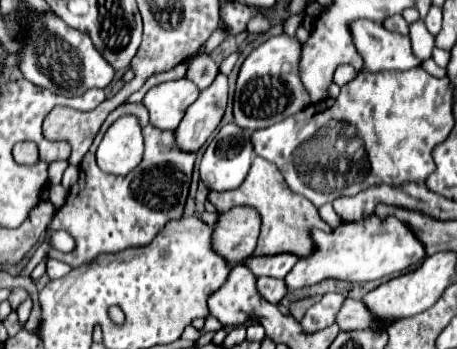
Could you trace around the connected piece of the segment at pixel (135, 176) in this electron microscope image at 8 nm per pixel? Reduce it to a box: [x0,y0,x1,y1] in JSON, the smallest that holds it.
[20,103,195,277]

